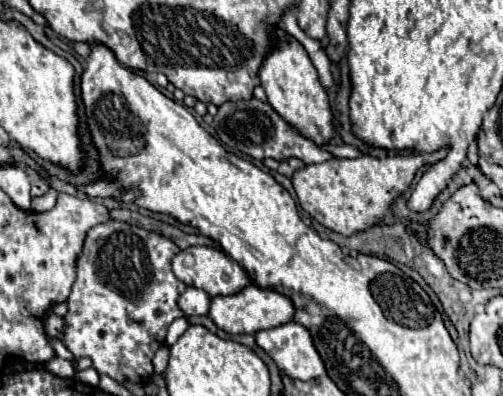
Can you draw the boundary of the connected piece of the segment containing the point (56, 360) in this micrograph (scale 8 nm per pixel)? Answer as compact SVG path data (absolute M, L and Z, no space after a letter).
M54 356L48 364L46 364L46 370L50 370L52 374L58 374L60 378L70 378L72 376L72 362L70 360L64 360L60 356Z

